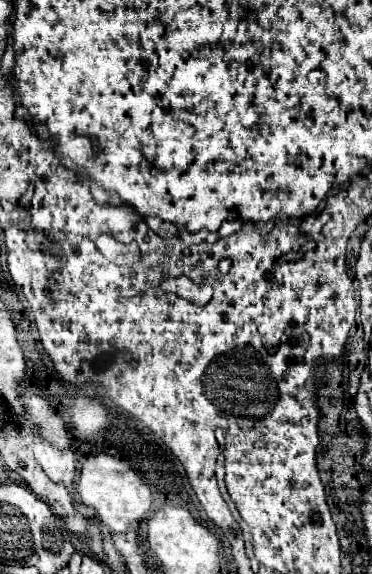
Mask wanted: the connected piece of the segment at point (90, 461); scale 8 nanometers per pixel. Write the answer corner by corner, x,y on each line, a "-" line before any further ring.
95,454
85,458
79,478
75,482
75,490
79,494
81,504
93,508
101,524
107,526
111,532
127,532
127,528
145,518
151,508
149,486
143,484
141,478
123,460
113,458
109,454

